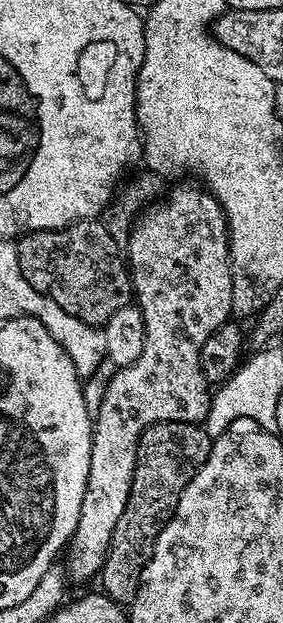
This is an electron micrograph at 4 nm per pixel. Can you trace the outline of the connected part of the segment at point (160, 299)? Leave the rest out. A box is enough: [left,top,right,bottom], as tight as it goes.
[64,182,234,582]

